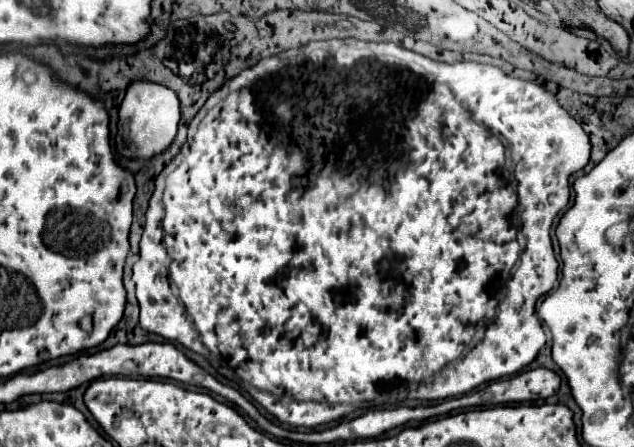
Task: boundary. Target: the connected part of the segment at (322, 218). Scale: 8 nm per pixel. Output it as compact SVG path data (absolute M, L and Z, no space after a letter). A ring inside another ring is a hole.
M335 39L315 41L299 49L289 49L285 53L293 55L275 55L269 59L261 59L257 67L249 67L247 71L229 79L223 89L212 93L189 123L188 139L180 153L157 177L154 193L149 199L149 209L145 213L145 231L139 243L139 261L133 265L133 281L137 285L137 299L141 307L141 327L149 333L157 333L169 341L181 343L195 353L201 353L223 377L234 382L239 389L243 383L243 389L255 402L271 415L275 415L281 423L293 427L325 425L345 415L349 403L371 403L385 393L389 393L389 403L397 403L403 397L445 399L465 395L487 381L513 375L527 367L545 345L545 333L535 315L535 303L541 295L553 289L557 279L557 263L551 247L549 229L553 217L569 203L569 177L589 163L591 143L585 131L557 103L557 97L553 93L531 81L505 75L501 69L491 65L447 65L435 61L435 73L439 75L439 79L435 81L435 77L421 77L419 69L407 67L409 51L401 51L401 47L397 45L373 45L355 39ZM353 67L367 67L365 95L353 95ZM499 135L511 151L513 175L517 181L507 169L505 145L501 143ZM519 221L523 221L521 233L527 245L519 257L519 265L513 277L507 283L507 297L499 303L493 293L489 293L489 287L495 287L495 281L501 277L501 269L503 273L509 273L517 261L519 245L515 237ZM479 327L485 327L485 335L479 343L469 347Z

